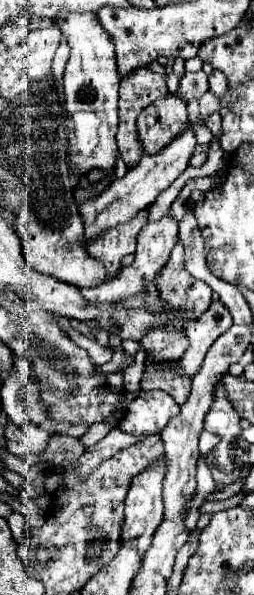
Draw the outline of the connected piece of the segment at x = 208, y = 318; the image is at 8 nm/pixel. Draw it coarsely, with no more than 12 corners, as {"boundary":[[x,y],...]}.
{"boundary":[[213,302],[187,322],[189,344],[205,358],[211,344],[233,324],[223,302]]}

